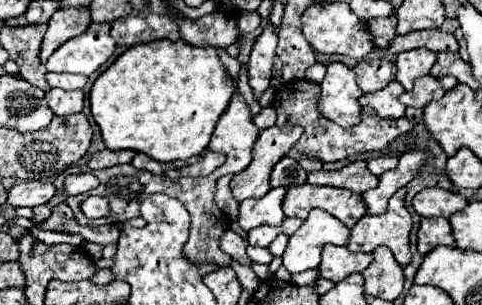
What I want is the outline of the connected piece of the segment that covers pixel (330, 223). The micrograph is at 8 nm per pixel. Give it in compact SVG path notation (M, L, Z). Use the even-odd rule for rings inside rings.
M311 210L303 220L301 228L289 236L287 248L283 252L283 266L295 274L319 266L321 248L325 244L343 246L347 244L349 228L323 210Z

